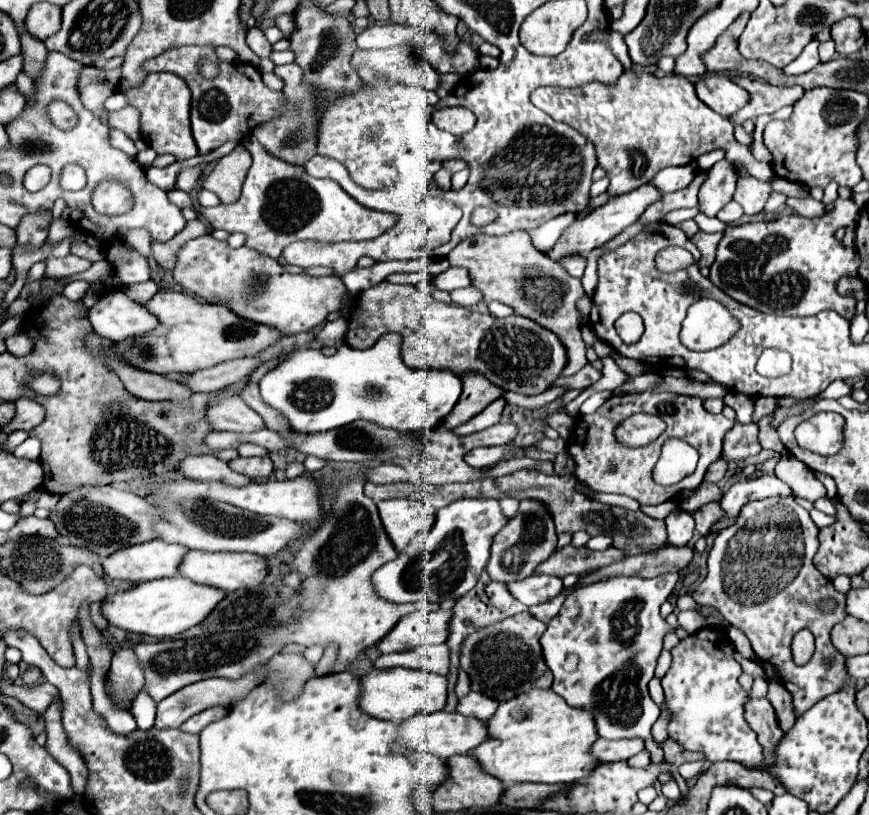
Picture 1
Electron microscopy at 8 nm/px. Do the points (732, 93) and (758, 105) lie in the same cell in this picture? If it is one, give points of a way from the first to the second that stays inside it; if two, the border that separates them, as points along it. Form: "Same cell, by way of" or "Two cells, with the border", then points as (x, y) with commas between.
Two cells, with the border (728, 118), (738, 113), (750, 99), (748, 91), (739, 84), (736, 84), (736, 81), (733, 81), (731, 76)

